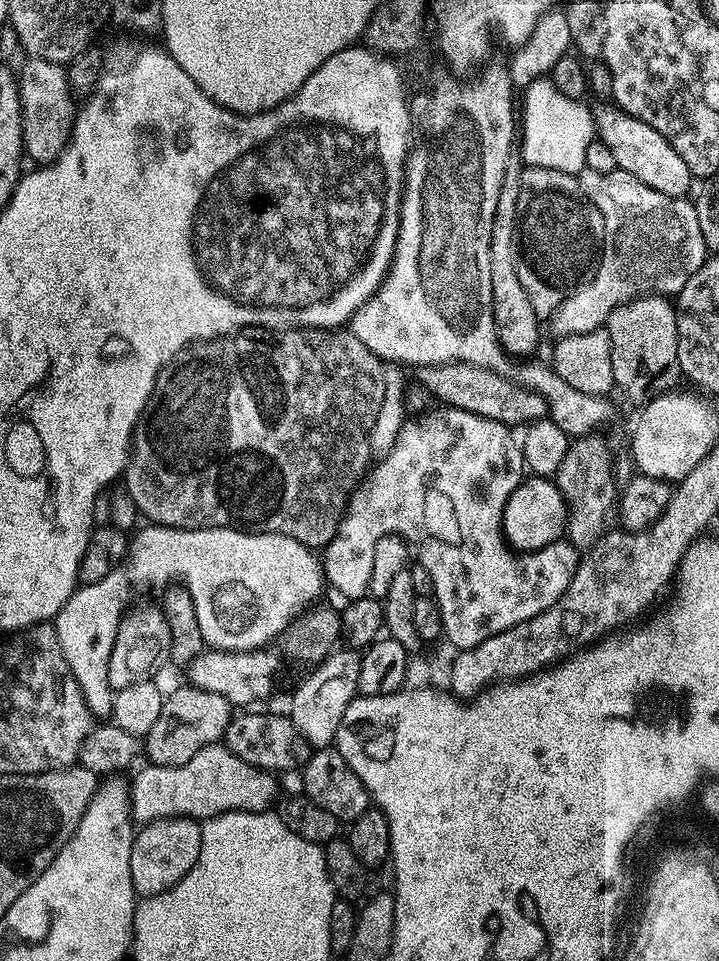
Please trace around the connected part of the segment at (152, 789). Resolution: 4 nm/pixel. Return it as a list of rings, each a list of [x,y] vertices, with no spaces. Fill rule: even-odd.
[[[223,743],[198,750],[190,762],[178,766],[149,763],[147,767],[130,780],[128,794],[132,803],[130,815],[140,826],[171,816],[186,816],[203,822],[219,812],[262,812],[277,803],[277,777],[265,769],[242,762],[242,758]]]

